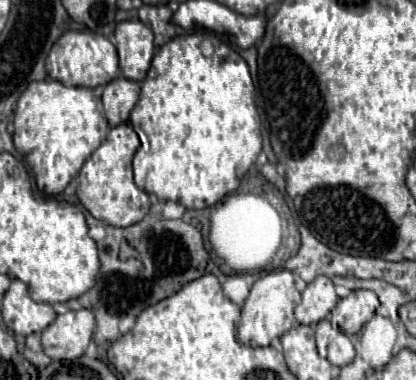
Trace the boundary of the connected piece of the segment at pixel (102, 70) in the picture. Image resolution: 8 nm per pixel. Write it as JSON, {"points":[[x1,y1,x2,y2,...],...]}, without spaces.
{"points":[[64,32,60,40,56,42,56,52,58,52,58,64,60,64,60,82,66,86,86,86,86,88,96,88,96,86,106,86,110,80,118,76,118,54,114,44,94,32]]}

